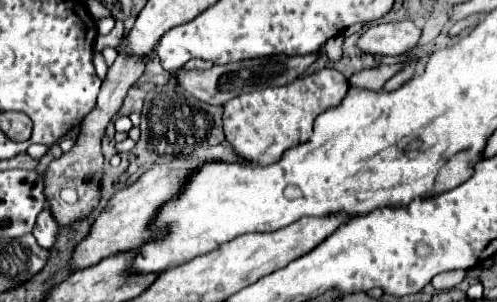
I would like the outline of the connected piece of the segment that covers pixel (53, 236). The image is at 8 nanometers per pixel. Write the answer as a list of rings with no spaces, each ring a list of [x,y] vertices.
[[[47,208],[39,214],[37,224],[33,228],[33,236],[37,238],[37,244],[45,250],[51,250],[55,240],[57,240],[57,224],[53,220],[53,216],[47,212]]]

